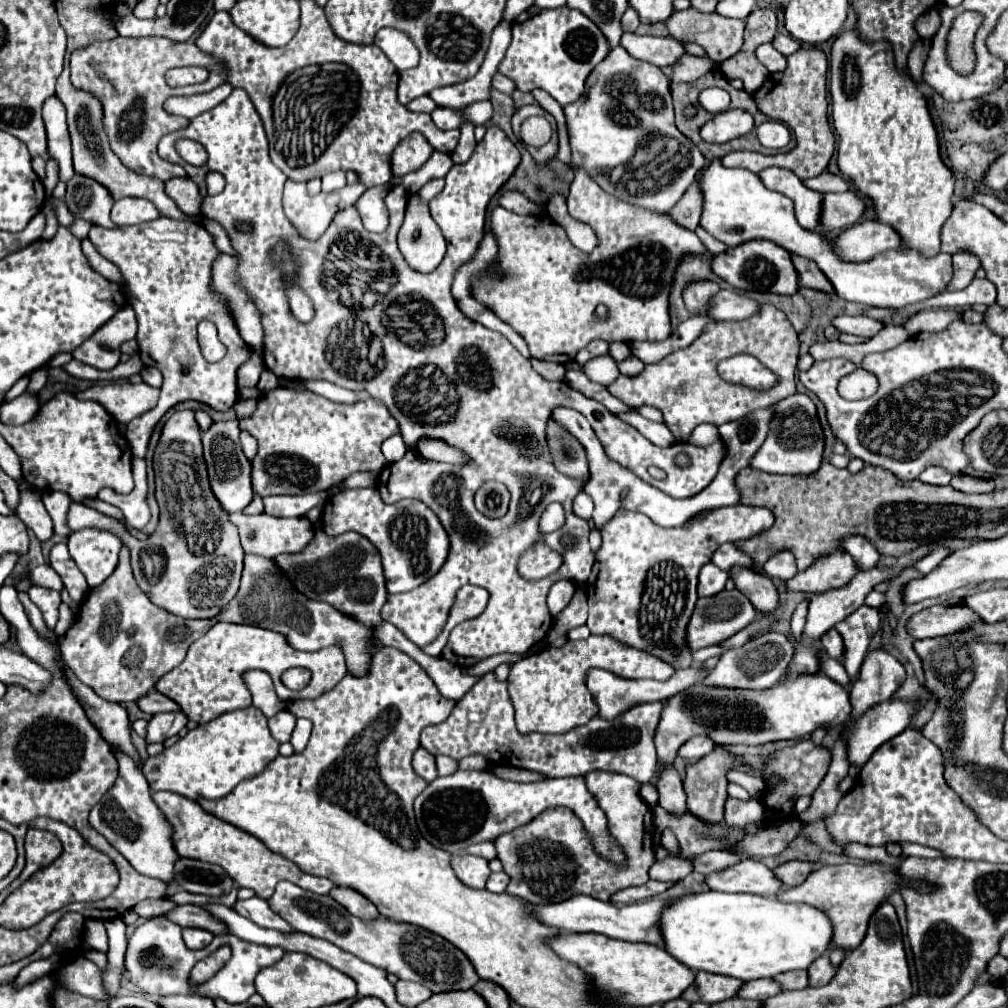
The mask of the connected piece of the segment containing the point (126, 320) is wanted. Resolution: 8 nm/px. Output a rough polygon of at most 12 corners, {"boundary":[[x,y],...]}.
{"boundary":[[125,306],[73,352],[95,368],[113,368],[138,323]]}

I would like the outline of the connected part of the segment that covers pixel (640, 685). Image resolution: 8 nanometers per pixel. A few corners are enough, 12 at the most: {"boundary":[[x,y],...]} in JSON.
{"boundary":[[699,666],[667,682],[623,680],[589,670],[599,716],[615,720],[637,704],[665,702],[701,682]]}

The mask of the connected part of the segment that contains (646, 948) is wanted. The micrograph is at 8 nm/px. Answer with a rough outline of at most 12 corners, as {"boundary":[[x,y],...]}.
{"boundary":[[605,934],[549,946],[603,1002],[665,1004],[695,980],[667,950]]}

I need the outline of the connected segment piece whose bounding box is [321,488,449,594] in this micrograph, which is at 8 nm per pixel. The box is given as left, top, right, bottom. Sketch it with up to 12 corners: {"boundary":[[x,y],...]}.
{"boundary":[[377,488],[327,500],[323,532],[377,546],[387,592],[439,572],[449,538],[419,500]]}

